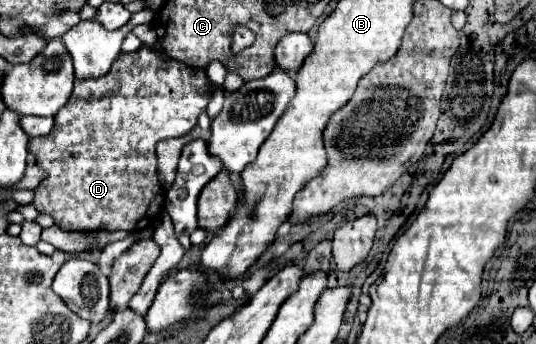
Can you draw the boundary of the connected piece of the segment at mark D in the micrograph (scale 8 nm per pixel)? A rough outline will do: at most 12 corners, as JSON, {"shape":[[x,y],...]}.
{"shape":[[145,46],[75,80],[29,142],[37,212],[137,232],[155,146],[207,108],[205,70]]}

